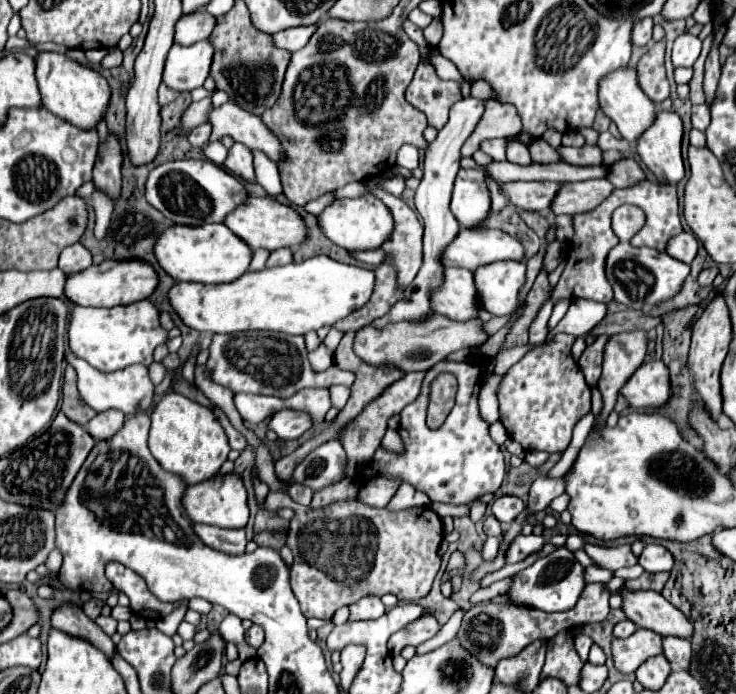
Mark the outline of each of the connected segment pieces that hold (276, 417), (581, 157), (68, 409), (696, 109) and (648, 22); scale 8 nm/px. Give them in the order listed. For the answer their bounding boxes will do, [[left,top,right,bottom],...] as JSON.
[[269,410,309,440],[557,146,601,166],[61,366,97,426],[693,106,711,130],[633,18,653,46]]

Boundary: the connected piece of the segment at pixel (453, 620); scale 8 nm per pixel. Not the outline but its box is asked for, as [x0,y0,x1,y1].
[417,610,463,656]

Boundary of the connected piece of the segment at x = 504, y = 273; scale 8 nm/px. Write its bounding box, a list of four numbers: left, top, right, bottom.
[475,262,525,316]

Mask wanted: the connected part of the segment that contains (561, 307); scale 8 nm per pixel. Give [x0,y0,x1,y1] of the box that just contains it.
[549,300,571,330]

